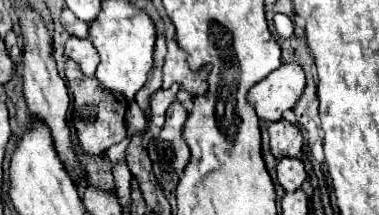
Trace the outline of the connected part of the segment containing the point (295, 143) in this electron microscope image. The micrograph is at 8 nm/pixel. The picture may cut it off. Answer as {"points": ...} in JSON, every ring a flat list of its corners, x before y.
{"points":[[279,120,269,124,269,146,271,154,275,158,299,158,301,156,301,146,303,146,303,136,301,132,287,120]]}

